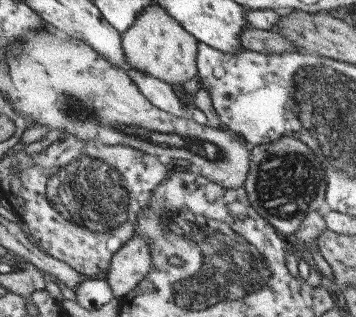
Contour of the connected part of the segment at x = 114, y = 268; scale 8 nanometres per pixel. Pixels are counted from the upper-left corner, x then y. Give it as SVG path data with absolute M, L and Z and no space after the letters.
M144 236L130 239L116 255L101 277L111 287L112 295L121 299L128 295L150 271L152 248Z

